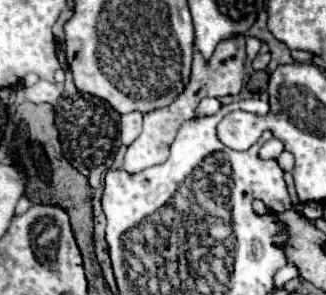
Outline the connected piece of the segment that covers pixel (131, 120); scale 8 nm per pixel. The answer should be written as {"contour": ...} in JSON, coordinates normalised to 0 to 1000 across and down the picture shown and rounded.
{"contour":[[[387,383],[368,403],[368,451],[374,451],[374,485],[399,492],[436,444],[436,383]]]}

